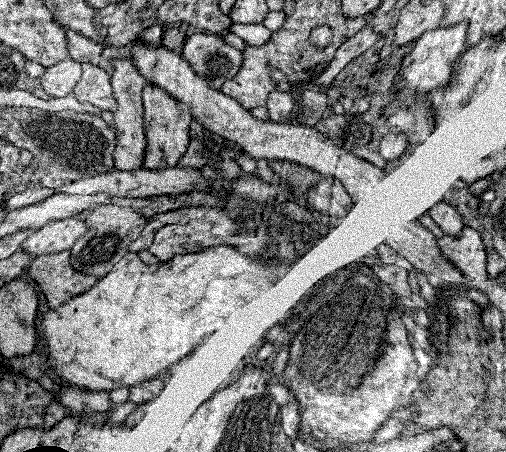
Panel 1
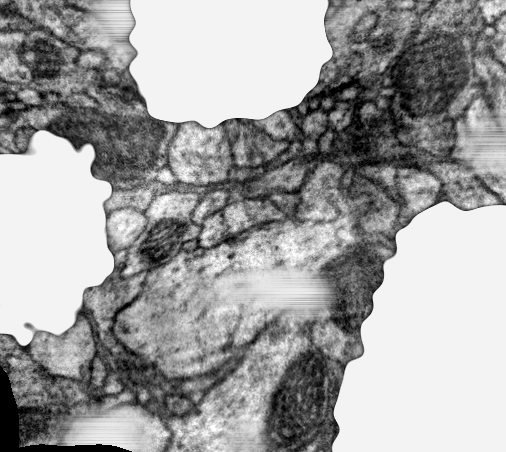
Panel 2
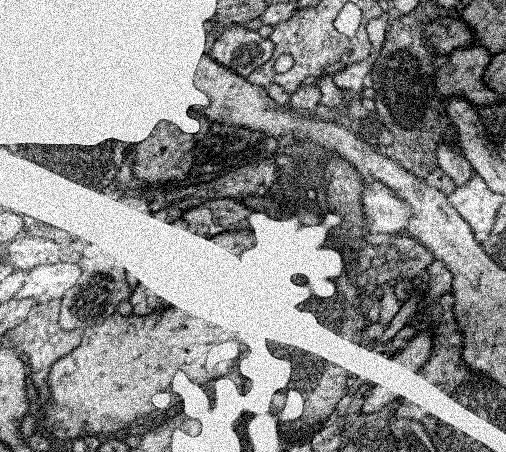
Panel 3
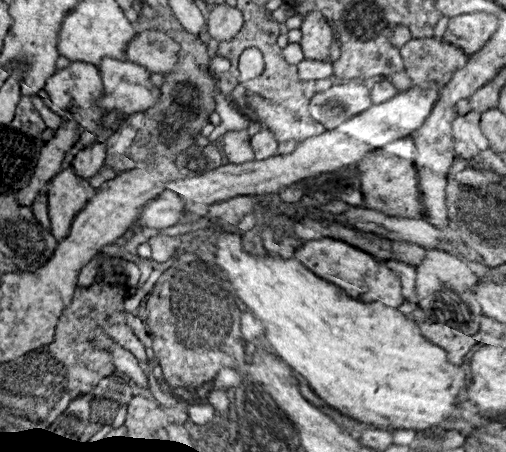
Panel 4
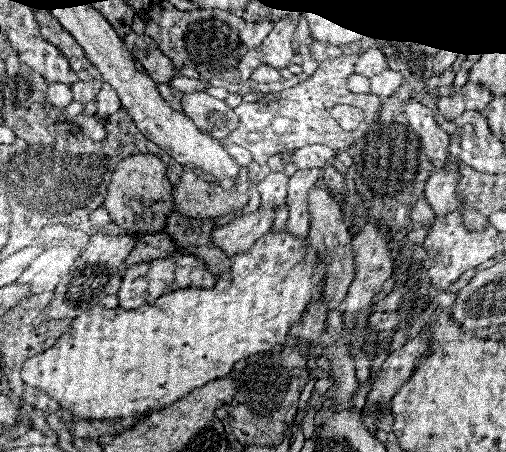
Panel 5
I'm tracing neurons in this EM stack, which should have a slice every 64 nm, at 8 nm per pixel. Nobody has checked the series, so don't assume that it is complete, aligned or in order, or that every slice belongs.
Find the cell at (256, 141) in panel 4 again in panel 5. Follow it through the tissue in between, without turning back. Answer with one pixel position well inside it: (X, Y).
(273, 190)

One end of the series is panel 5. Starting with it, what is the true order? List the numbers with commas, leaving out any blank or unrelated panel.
5, 2, 3, 4, 1

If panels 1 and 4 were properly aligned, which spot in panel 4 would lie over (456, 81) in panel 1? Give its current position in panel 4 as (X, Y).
(107, 107)

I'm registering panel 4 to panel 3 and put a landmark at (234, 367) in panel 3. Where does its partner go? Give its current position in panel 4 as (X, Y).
(258, 334)

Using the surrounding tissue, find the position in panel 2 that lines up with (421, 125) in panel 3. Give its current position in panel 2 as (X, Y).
(448, 104)

